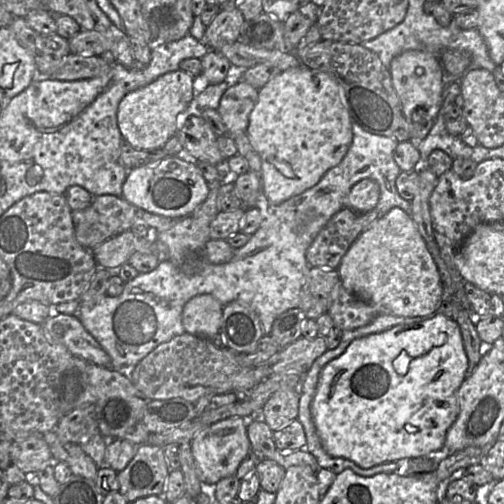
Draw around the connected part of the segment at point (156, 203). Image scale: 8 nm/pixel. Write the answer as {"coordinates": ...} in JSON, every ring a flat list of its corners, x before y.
{"coordinates":[[167,157,157,165,143,165,128,171,121,197,152,214,184,218,208,196,209,185,194,163,178,157]]}

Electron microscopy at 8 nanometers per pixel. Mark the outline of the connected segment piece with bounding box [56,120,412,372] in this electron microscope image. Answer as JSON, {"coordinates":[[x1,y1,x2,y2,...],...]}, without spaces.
{"coordinates":[[352,120,352,143,339,164,329,169,321,180,305,192,291,197,281,204,271,204,264,195,258,195,256,208,261,212,262,222,249,241,235,250,233,258,223,264,207,264,199,273,187,275,175,267,168,259,161,259,155,269,148,273,139,273,125,283,123,292,116,297,103,296,93,307,81,306,80,300,72,300,56,305,56,311,62,314,78,315,84,328,103,347,111,358,111,366,119,372,129,372,159,344,169,341,185,332,182,325,184,305,194,296,211,294,223,306,231,301,246,303,257,314,263,336,269,336,274,320,289,309,300,306,301,289,310,268,306,260,306,251,328,220,345,207,350,189,362,179,375,180,380,187,380,197,375,208,379,216,386,214,393,207,399,207,406,213,412,213,411,201,403,199,396,187,396,179,401,172,394,159,394,151,399,141,395,138,370,133]]}

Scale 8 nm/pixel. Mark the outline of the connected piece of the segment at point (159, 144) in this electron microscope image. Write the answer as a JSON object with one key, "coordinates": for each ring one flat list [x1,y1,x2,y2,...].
{"coordinates":[[179,69,125,95,117,110,117,124,124,142,147,152,163,149,165,143,176,135,184,116,182,113,193,99,193,80,194,77]]}

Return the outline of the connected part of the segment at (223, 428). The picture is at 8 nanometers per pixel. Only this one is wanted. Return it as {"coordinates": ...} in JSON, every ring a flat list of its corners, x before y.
{"coordinates":[[241,417,220,420,198,432,191,440,191,452,201,483,216,485,221,479,235,475,242,461,251,452,251,444,247,436,248,420]]}

